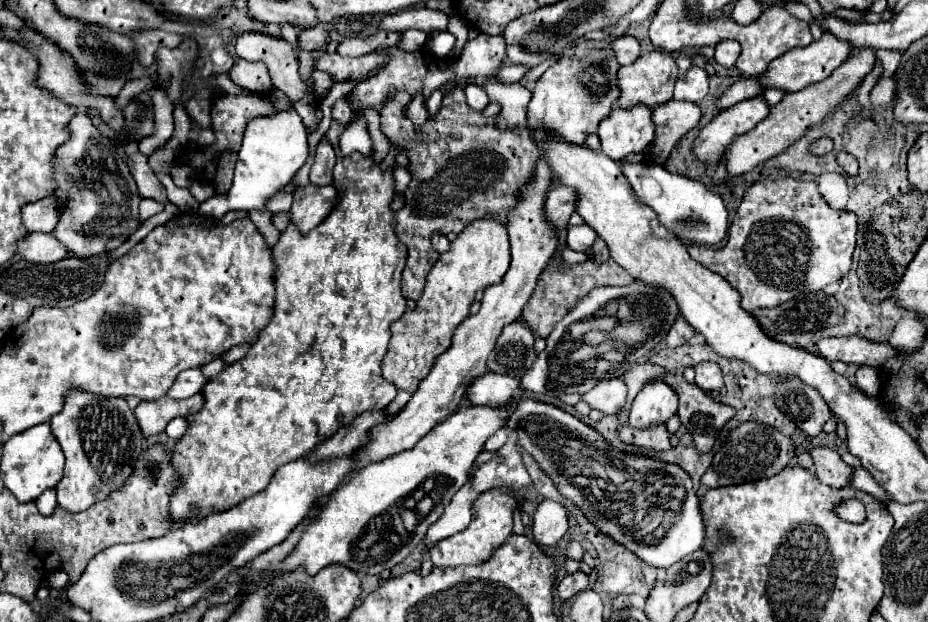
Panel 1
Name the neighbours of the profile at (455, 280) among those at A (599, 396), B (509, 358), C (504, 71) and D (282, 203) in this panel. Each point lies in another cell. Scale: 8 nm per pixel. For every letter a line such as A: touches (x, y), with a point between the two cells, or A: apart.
A: apart
B: apart
C: apart
D: apart

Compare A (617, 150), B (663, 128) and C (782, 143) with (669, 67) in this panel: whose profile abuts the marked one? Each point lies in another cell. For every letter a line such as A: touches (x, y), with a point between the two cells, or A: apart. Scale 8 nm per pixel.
A: touches (632, 107)
B: touches (661, 103)
C: apart

